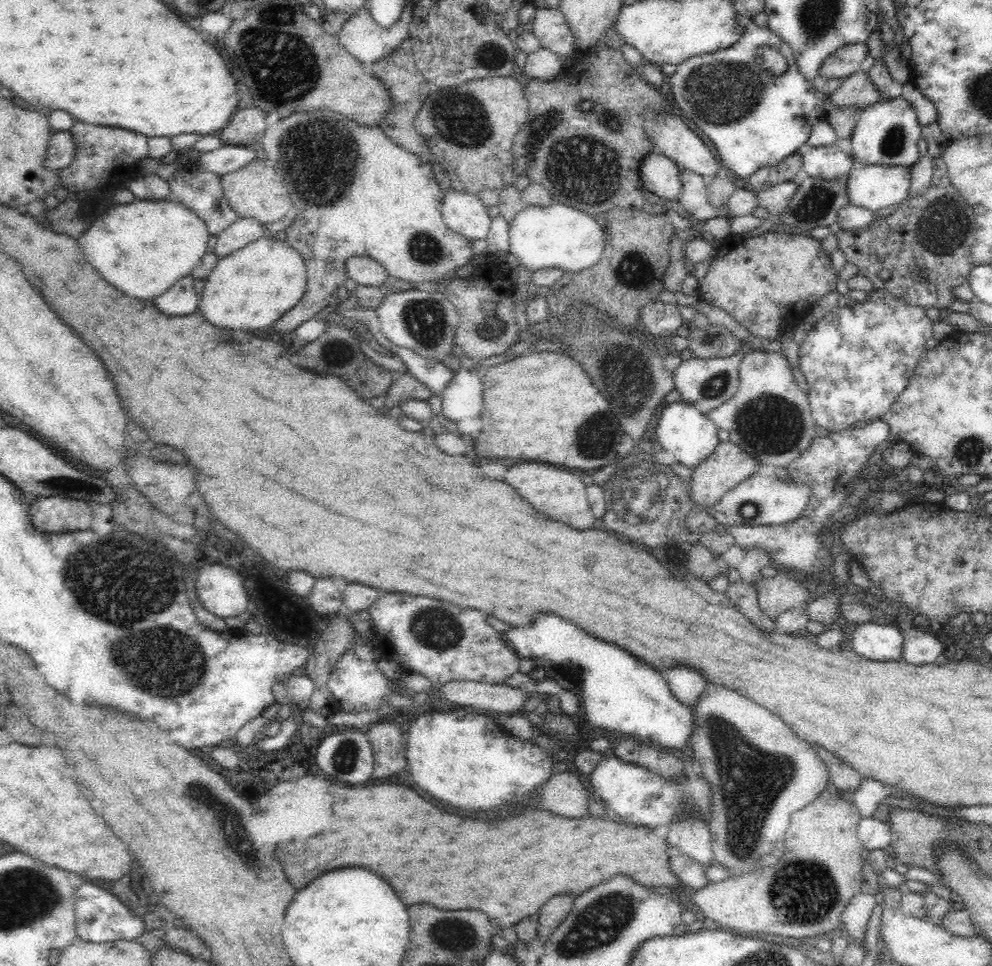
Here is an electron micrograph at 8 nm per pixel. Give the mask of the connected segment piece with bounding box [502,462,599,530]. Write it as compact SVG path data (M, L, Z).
M528 462L528 464L516 464L508 468L502 480L510 484L512 488L516 488L516 492L520 492L520 496L526 502L530 502L536 512L544 514L549 519L560 521L576 530L592 529L598 526L599 521L588 505L586 484L572 472L560 470L552 464Z

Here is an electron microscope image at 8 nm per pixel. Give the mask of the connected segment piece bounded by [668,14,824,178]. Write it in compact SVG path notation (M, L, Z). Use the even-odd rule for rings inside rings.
M737 14L738 24L742 25L742 36L740 36L740 40L737 40L732 46L728 48L717 50L717 52L712 52L709 54L700 54L699 56L692 56L687 60L684 60L680 65L677 66L677 70L675 73L671 74L668 78L668 83L670 84L670 91L673 96L673 99L676 101L680 110L684 113L684 116L688 118L688 120L692 120L710 140L712 140L712 144L716 146L716 150L721 158L722 166L726 166L730 168L736 176L740 176L740 178L748 178L751 174L754 174L756 170L766 166L777 166L780 160L784 160L786 156L790 156L792 152L796 152L805 147L806 142L810 136L810 132L812 130L812 126L816 124L818 121L823 119L824 101L821 101L816 98L814 93L814 88L811 84L805 79L805 77L799 72L797 68L796 60L791 53L792 47L788 47L788 44L784 44L781 38L778 35L775 35L774 32L770 31L768 27L760 27L754 23L753 19L748 18L747 16ZM763 46L776 47L780 52L786 54L785 60L787 61L787 72L784 72L784 75L774 76L772 73L768 73L764 71L758 61L756 61L756 52L758 49Z

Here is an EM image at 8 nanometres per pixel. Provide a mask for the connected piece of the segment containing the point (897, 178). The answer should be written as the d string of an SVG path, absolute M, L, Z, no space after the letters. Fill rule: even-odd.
M869 164L852 167L846 174L848 206L876 211L903 203L910 188L911 167Z

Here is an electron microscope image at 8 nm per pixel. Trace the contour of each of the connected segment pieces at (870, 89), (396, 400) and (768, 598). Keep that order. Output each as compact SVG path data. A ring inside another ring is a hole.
M860 71L843 79L837 90L828 94L828 98L838 109L856 107L856 109L862 110L868 105L878 103L880 93L870 81L870 77Z
M406 372L403 375L396 375L396 379L384 396L386 397L384 409L389 410L404 404L406 400L428 401L433 395L426 388L426 385Z
M786 575L765 579L756 589L756 601L760 611L774 622L783 612L810 600L806 588Z

